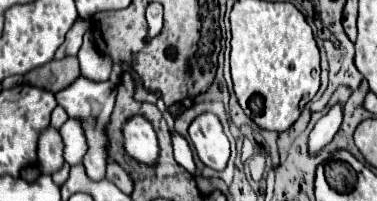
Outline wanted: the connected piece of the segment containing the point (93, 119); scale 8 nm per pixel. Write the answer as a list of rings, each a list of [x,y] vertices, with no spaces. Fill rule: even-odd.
[[[78,78],[72,86],[56,94],[58,104],[66,110],[70,118],[80,118],[80,124],[84,126],[86,132],[86,142],[88,142],[88,152],[84,156],[84,166],[86,174],[92,180],[102,180],[106,176],[106,164],[108,164],[108,134],[106,134],[106,124],[110,122],[110,114],[114,110],[114,84],[112,82],[92,82],[86,78]]]

